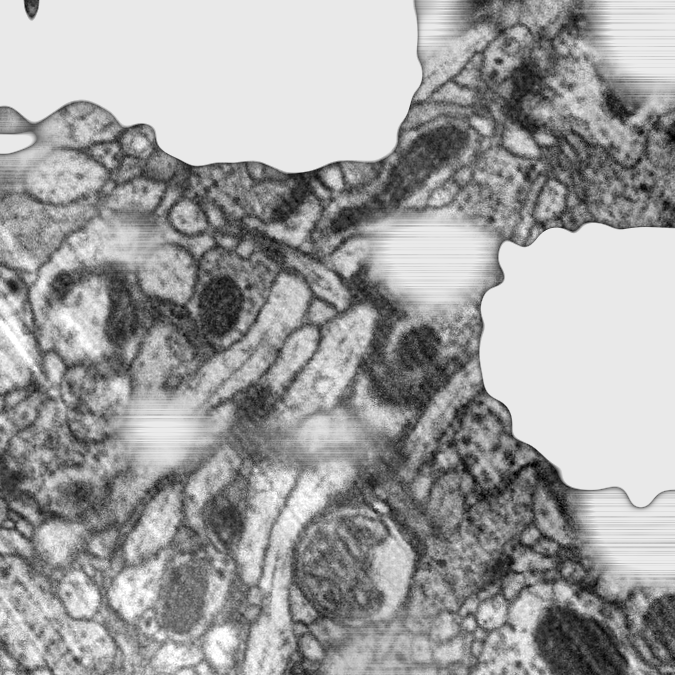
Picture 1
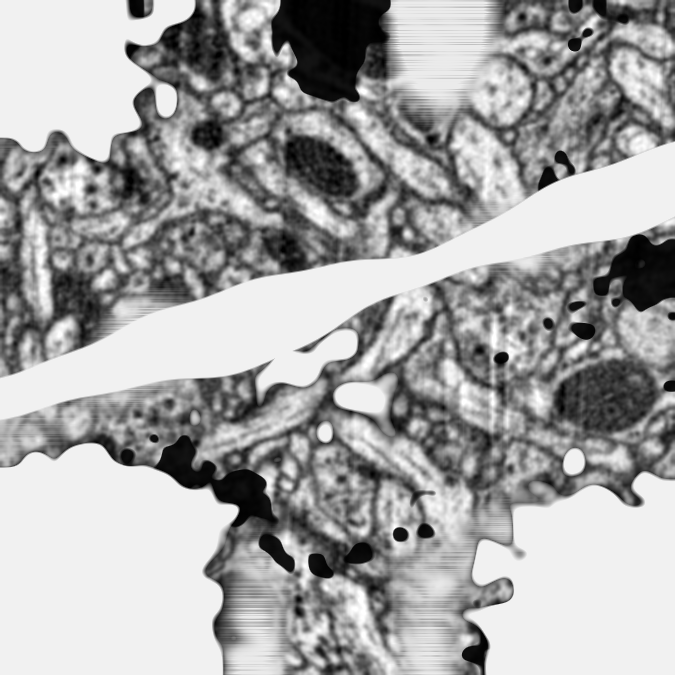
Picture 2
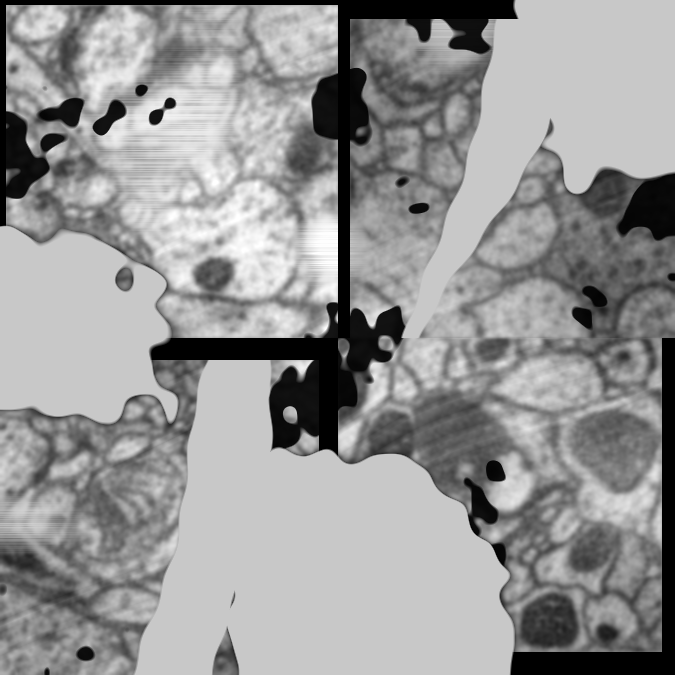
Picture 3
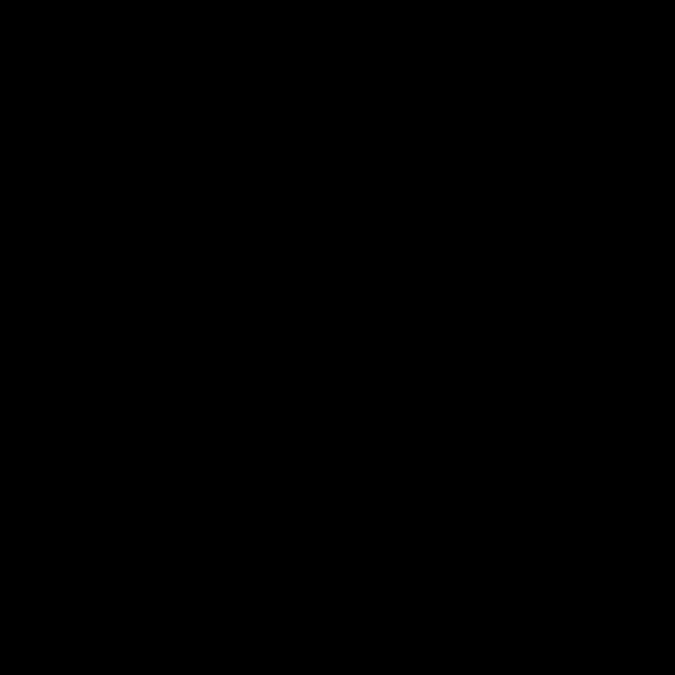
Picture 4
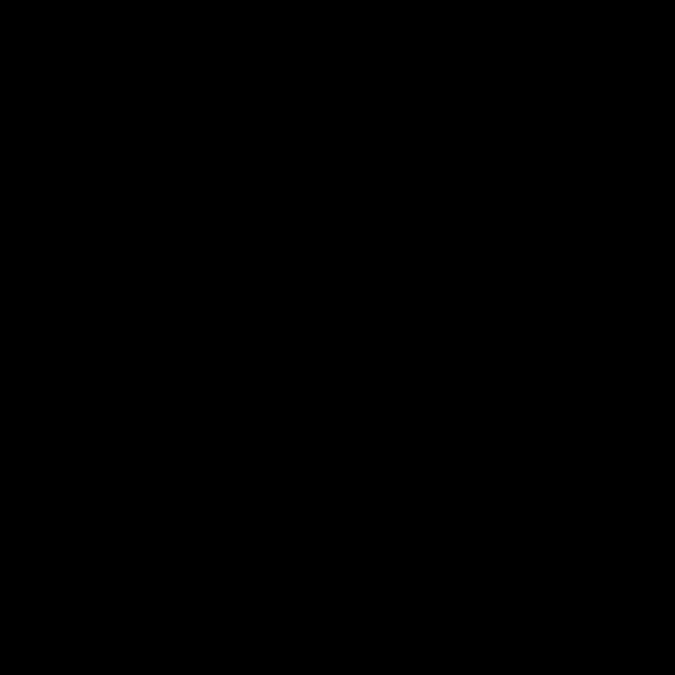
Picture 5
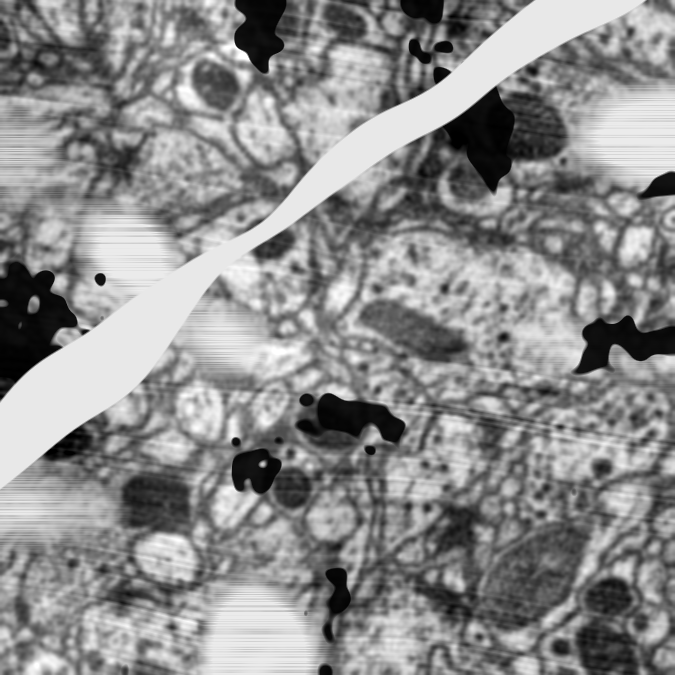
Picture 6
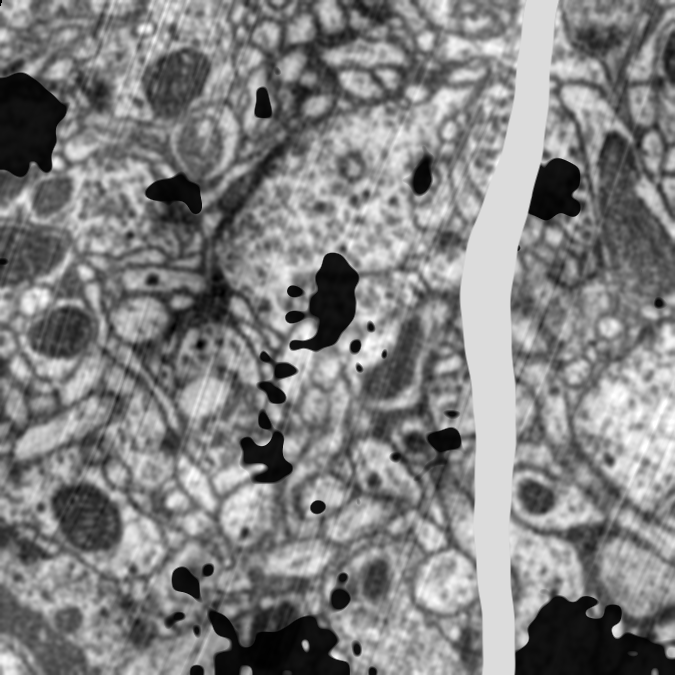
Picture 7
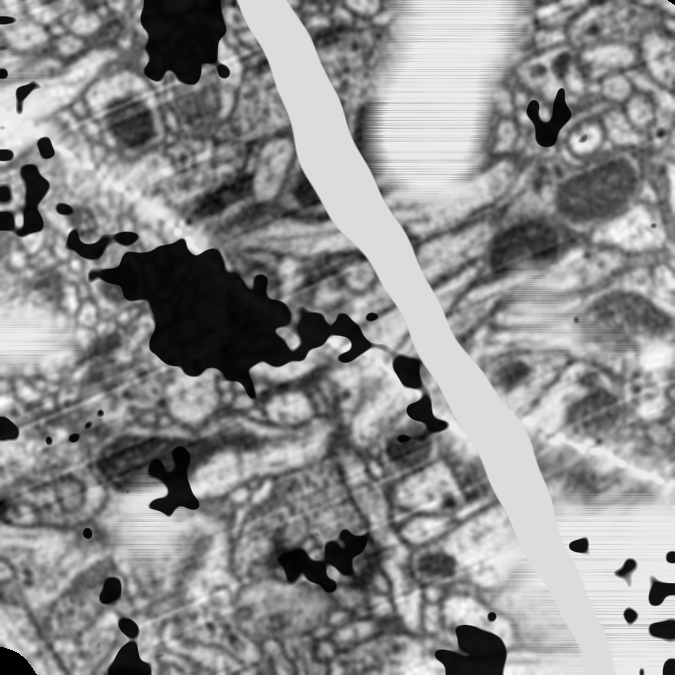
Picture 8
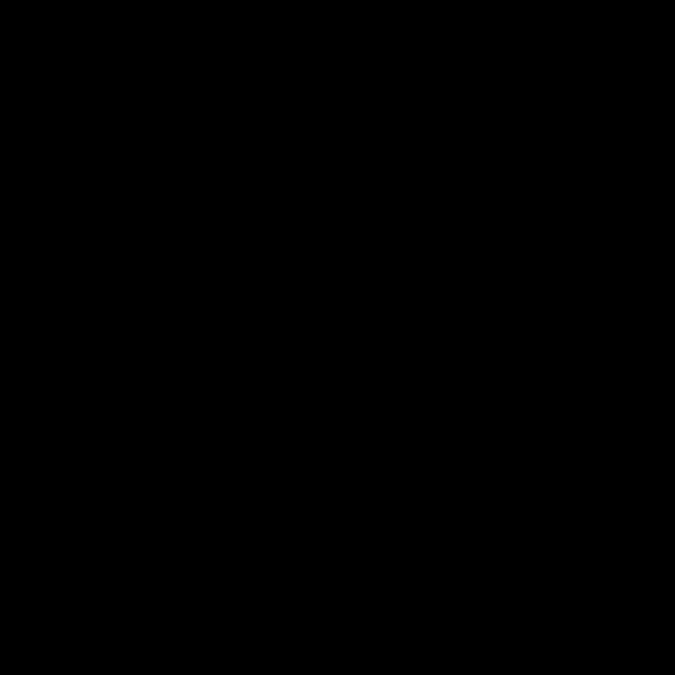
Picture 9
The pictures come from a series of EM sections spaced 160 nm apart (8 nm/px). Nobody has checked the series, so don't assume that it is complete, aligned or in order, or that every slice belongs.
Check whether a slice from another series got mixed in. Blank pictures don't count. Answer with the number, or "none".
3

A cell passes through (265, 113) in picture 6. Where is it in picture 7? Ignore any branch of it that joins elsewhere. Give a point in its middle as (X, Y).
(145, 318)

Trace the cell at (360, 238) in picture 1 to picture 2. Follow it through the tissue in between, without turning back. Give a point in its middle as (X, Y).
(407, 319)

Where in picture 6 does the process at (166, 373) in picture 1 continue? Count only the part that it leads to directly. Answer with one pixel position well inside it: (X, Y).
(330, 517)

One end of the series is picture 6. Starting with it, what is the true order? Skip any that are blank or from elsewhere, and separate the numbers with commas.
6, 7, 2, 8, 1

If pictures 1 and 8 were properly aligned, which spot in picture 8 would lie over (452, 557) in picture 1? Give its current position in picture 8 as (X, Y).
(364, 75)

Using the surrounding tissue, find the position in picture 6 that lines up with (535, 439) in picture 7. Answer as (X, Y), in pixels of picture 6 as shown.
(329, 554)

